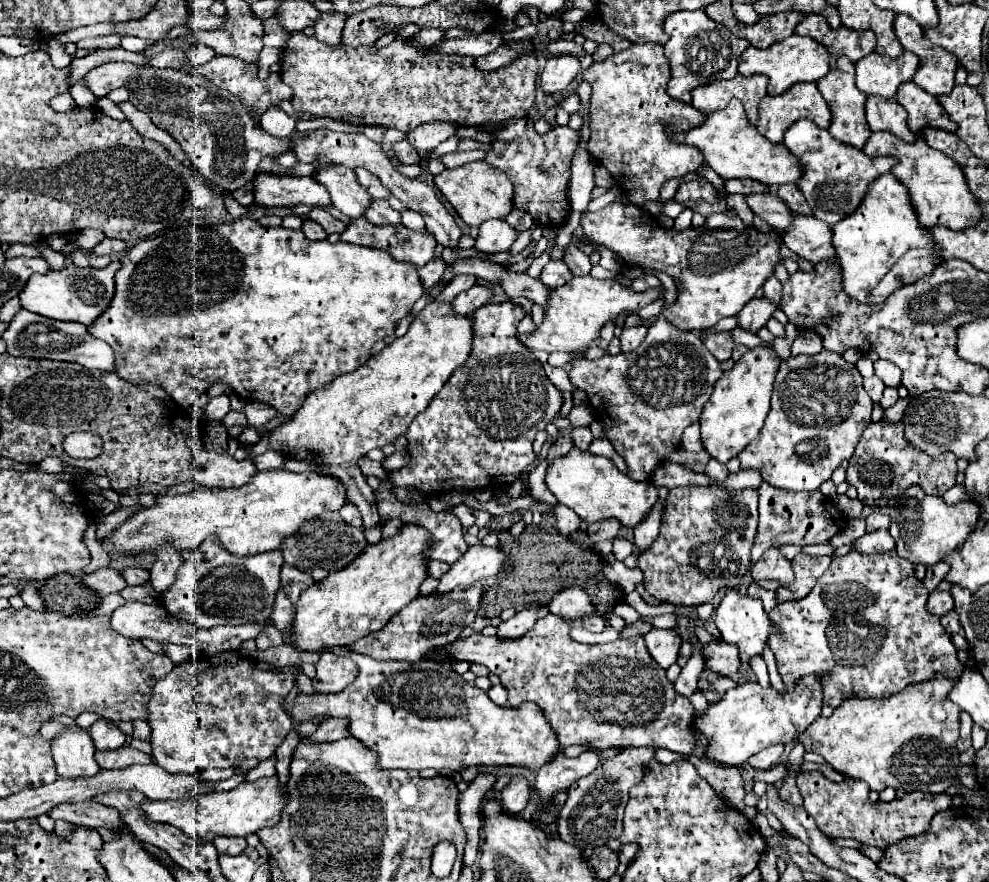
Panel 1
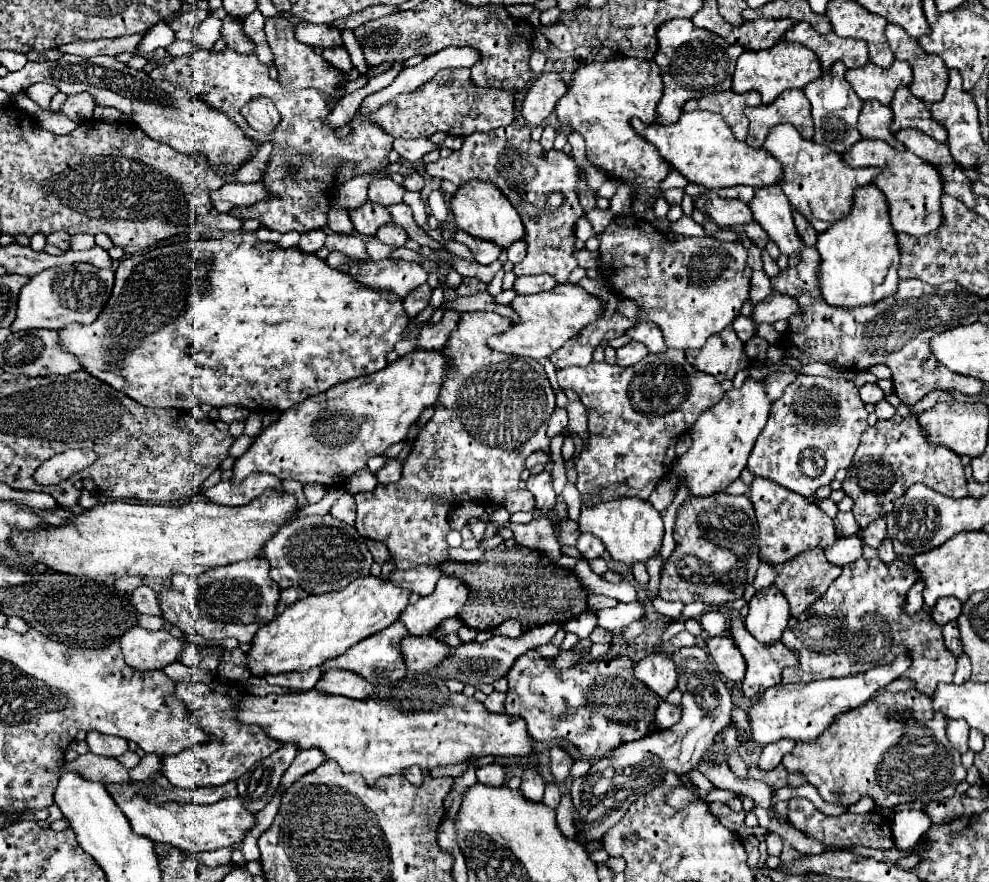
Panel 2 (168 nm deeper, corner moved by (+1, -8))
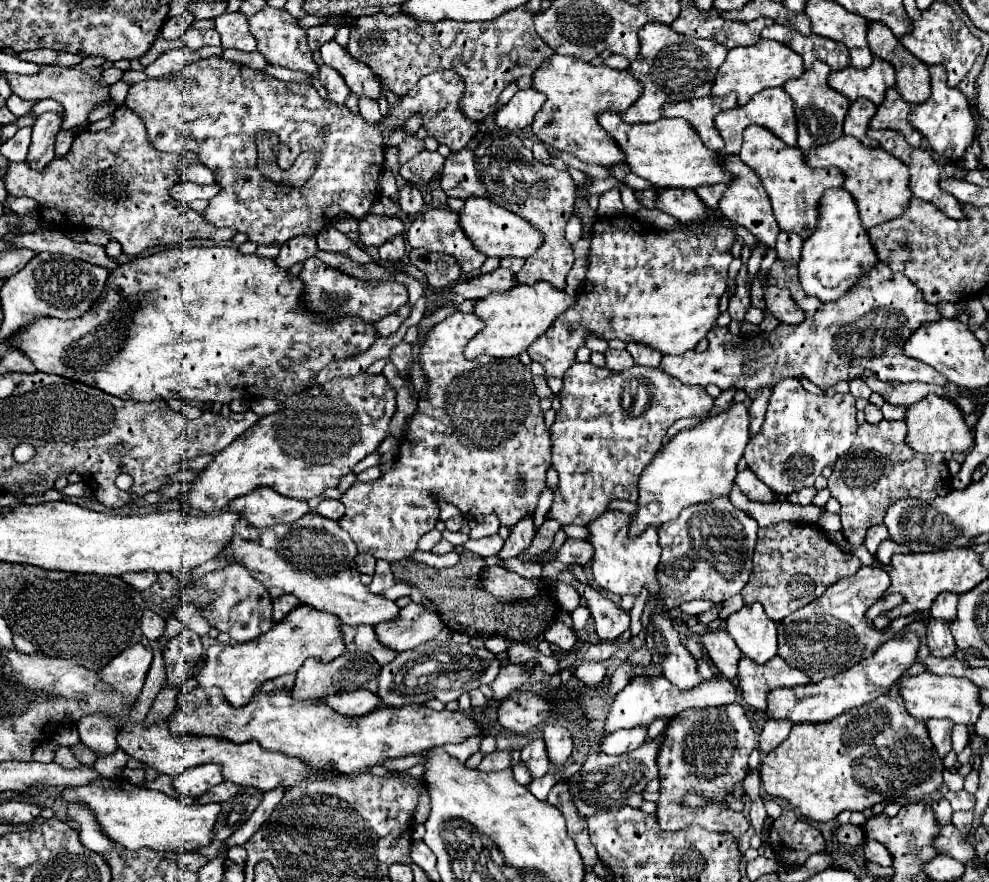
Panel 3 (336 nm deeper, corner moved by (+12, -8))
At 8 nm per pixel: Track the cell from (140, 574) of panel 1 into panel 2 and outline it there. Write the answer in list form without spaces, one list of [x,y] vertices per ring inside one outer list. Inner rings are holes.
[[[139,586],[131,594],[131,604],[139,614],[155,614],[161,616],[159,604],[157,604],[157,594],[149,586]]]

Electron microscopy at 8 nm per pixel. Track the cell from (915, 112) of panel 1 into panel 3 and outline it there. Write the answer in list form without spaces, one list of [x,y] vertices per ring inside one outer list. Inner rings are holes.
[[[888,88],[884,102],[878,106],[876,116],[870,120],[870,128],[872,130],[898,130],[904,134],[908,144],[920,146],[922,134],[916,132],[908,124],[908,112],[910,112],[910,104],[896,92],[896,88]]]

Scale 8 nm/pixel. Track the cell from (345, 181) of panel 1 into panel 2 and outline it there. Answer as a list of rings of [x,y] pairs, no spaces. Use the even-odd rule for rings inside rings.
[[[371,200],[363,202],[359,208],[349,208],[349,220],[353,222],[353,228],[359,234],[375,234],[379,226],[391,222],[391,216],[387,212],[387,208],[379,206],[379,204],[371,204]]]

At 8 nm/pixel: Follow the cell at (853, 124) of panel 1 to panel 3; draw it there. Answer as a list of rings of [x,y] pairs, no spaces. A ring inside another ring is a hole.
[[[816,60],[816,64],[812,64],[812,68],[806,70],[800,78],[788,80],[782,86],[794,100],[794,110],[796,110],[796,120],[798,120],[798,148],[800,150],[810,150],[814,146],[834,142],[842,136],[842,124],[844,124],[844,116],[848,112],[850,100],[828,86],[828,82],[826,82],[828,74],[830,74],[828,64]]]

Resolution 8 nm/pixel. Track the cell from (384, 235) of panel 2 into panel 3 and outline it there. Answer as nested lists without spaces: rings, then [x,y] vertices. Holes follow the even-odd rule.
[[[396,236],[390,242],[380,246],[380,258],[382,260],[402,260],[406,252],[406,242],[404,236]]]

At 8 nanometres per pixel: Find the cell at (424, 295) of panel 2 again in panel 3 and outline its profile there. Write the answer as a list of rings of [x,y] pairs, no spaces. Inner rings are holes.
[[[406,304],[398,312],[386,316],[384,320],[380,320],[380,324],[376,324],[376,336],[382,338],[382,336],[390,336],[392,332],[396,332],[400,328],[400,324],[408,318],[408,314],[410,314],[410,306]]]

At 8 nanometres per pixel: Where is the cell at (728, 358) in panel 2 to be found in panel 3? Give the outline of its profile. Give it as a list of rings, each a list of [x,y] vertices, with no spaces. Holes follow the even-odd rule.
[[[780,260],[774,262],[766,280],[768,284],[778,284],[792,292],[794,302],[806,314],[802,324],[778,324],[772,332],[760,332],[756,336],[736,336],[728,326],[714,326],[708,332],[708,350],[688,350],[682,356],[664,356],[660,364],[662,370],[682,384],[716,384],[720,390],[744,390],[752,398],[750,434],[760,432],[772,386],[782,378],[806,378],[822,390],[840,380],[854,380],[862,376],[864,370],[872,370],[884,382],[926,382],[938,386],[946,382],[934,368],[928,368],[928,364],[920,364],[920,360],[912,360],[902,352],[908,336],[916,328],[942,318],[936,306],[928,304],[922,298],[922,292],[904,274],[896,274],[886,264],[878,262],[876,268],[868,270],[856,286],[836,300],[836,304],[820,304],[820,300],[804,294],[796,266],[784,268],[784,262]]]

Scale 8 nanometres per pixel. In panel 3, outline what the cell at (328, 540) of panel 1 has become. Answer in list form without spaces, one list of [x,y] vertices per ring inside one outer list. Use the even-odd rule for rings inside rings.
[[[322,500],[316,512],[310,512],[294,524],[276,524],[272,528],[252,528],[238,520],[234,536],[220,556],[242,564],[258,582],[264,584],[272,598],[294,594],[302,604],[330,612],[344,624],[376,626],[380,622],[396,620],[400,616],[396,602],[386,600],[380,594],[372,594],[368,586],[360,582],[360,574],[354,564],[354,556],[358,554],[356,544],[348,532],[334,522],[344,514],[344,504],[340,500]]]

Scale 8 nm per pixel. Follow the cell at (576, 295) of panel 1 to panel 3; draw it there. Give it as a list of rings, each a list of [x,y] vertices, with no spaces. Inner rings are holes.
[[[536,282],[534,286],[516,284],[508,292],[500,294],[488,294],[486,298],[476,300],[474,314],[484,320],[484,328],[466,344],[464,356],[468,360],[474,360],[480,354],[488,354],[494,358],[512,358],[522,354],[538,336],[542,336],[552,322],[570,306],[574,304],[574,298],[568,296],[562,290],[552,288],[548,282]]]

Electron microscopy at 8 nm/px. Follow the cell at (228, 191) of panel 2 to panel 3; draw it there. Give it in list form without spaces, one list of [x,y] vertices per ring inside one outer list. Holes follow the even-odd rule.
[[[178,182],[170,188],[170,196],[182,204],[190,204],[192,200],[210,200],[218,192],[220,192],[220,188],[216,184],[200,186],[200,184],[192,184],[192,182]]]

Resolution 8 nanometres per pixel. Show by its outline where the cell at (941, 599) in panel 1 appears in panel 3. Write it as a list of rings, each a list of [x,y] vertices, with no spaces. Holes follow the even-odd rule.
[[[950,592],[940,594],[930,608],[932,618],[942,618],[946,622],[952,622],[957,615],[957,602],[958,594],[950,594]]]

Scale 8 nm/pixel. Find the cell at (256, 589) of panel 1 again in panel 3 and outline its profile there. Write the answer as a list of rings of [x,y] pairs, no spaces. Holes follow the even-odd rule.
[[[228,564],[222,570],[210,572],[204,578],[200,578],[194,584],[188,584],[184,588],[184,596],[188,602],[196,604],[204,618],[212,622],[210,626],[216,628],[218,632],[228,634],[236,642],[248,642],[264,632],[268,632],[274,622],[272,622],[272,598],[268,596],[266,588],[262,584],[256,584],[258,580],[250,576],[248,570],[240,564]]]

